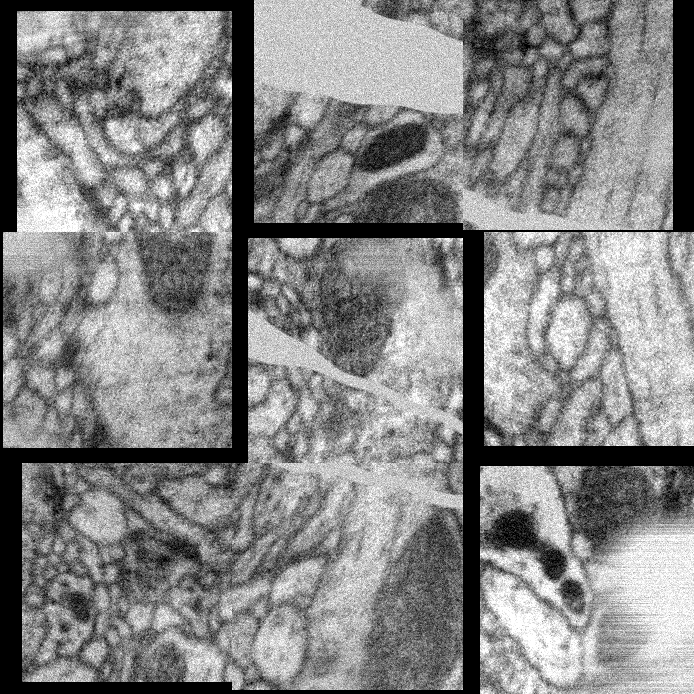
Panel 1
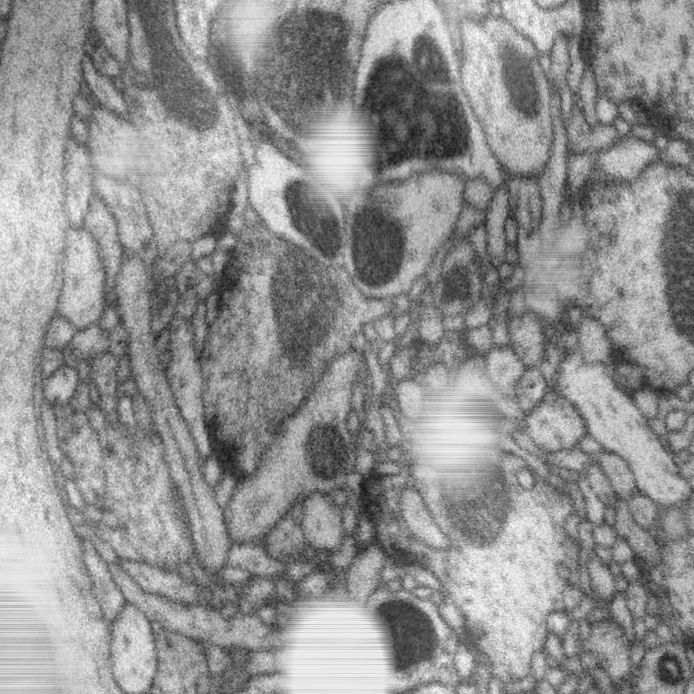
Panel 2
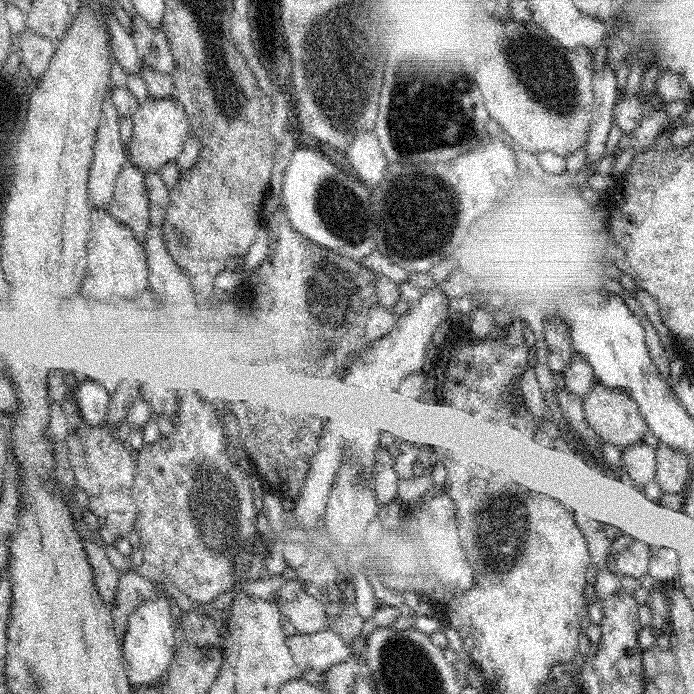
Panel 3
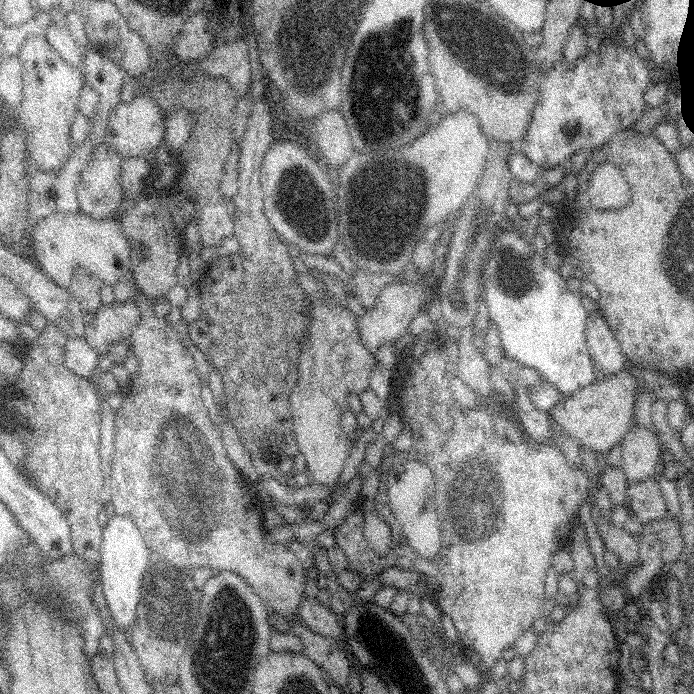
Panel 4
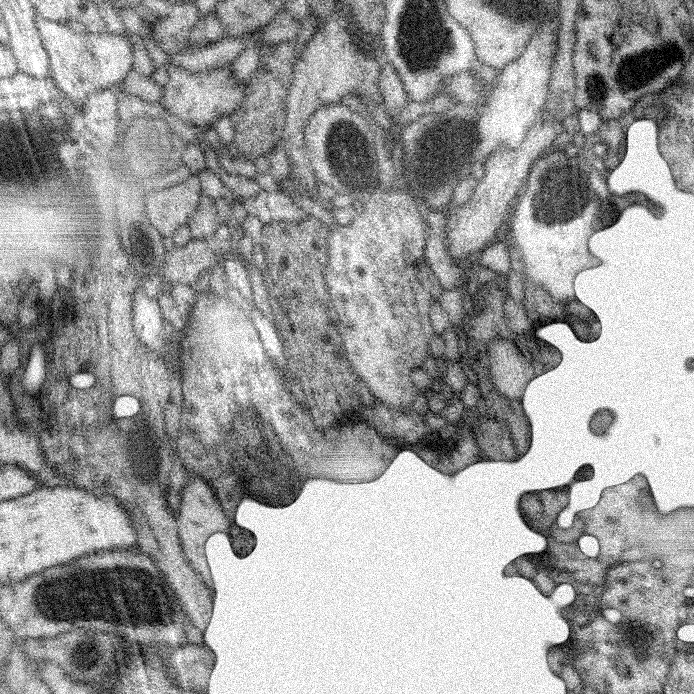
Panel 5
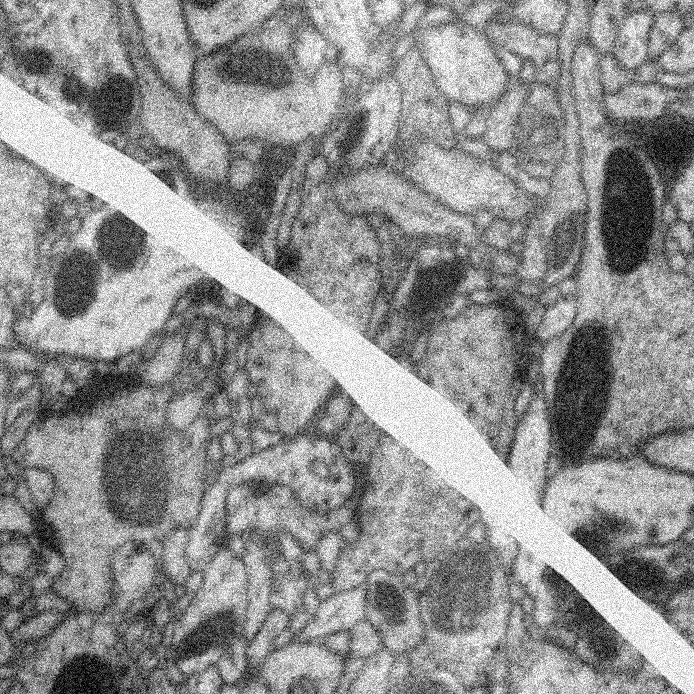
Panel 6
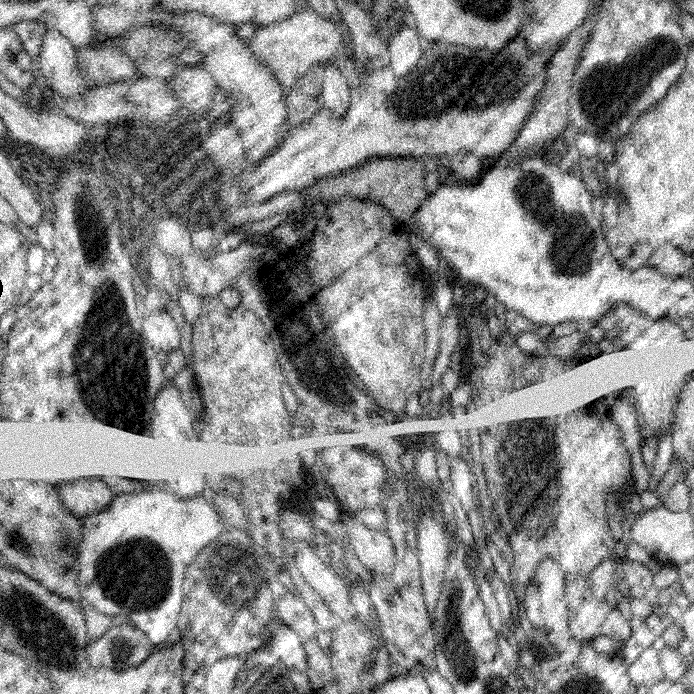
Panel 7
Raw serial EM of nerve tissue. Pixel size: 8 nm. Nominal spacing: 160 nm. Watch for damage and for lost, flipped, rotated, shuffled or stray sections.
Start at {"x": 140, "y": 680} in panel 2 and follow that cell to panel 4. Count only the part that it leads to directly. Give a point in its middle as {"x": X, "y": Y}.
{"x": 125, "y": 558}

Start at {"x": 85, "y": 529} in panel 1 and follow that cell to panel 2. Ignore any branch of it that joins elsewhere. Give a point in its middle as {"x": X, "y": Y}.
{"x": 323, "y": 517}

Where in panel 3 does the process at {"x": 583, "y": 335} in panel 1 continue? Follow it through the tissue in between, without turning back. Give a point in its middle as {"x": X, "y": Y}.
{"x": 159, "y": 134}

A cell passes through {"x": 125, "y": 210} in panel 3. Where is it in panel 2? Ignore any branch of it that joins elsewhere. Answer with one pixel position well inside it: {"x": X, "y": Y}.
{"x": 99, "y": 219}

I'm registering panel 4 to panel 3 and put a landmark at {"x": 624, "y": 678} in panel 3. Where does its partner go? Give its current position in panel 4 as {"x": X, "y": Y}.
{"x": 589, "y": 657}

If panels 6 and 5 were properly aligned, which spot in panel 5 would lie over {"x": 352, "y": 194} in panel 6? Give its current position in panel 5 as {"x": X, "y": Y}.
{"x": 347, "y": 194}

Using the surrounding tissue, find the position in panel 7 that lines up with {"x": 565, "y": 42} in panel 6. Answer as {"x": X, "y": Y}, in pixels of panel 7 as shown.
{"x": 127, "y": 32}

